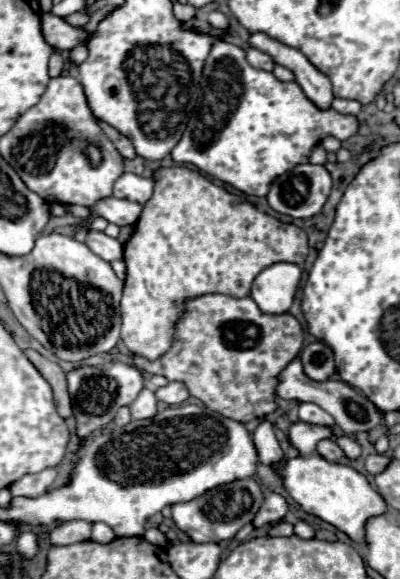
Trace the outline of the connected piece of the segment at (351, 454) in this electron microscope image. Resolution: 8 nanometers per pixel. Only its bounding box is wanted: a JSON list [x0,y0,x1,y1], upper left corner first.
[330,434,360,458]

